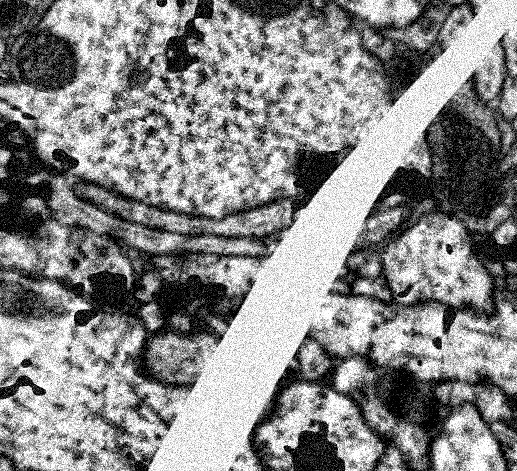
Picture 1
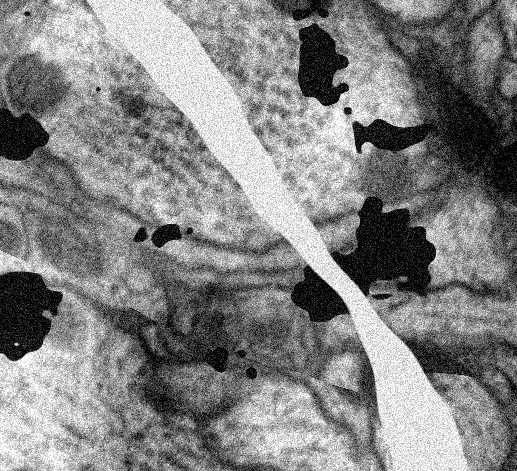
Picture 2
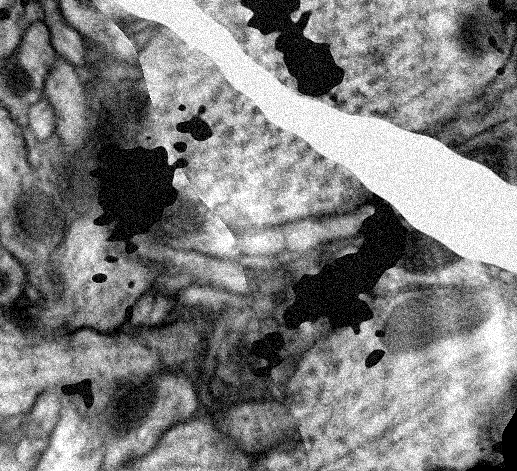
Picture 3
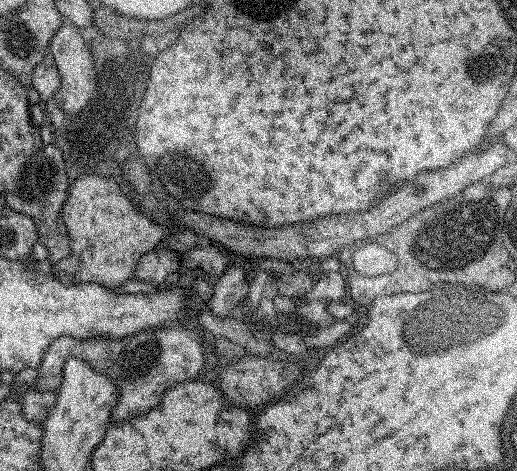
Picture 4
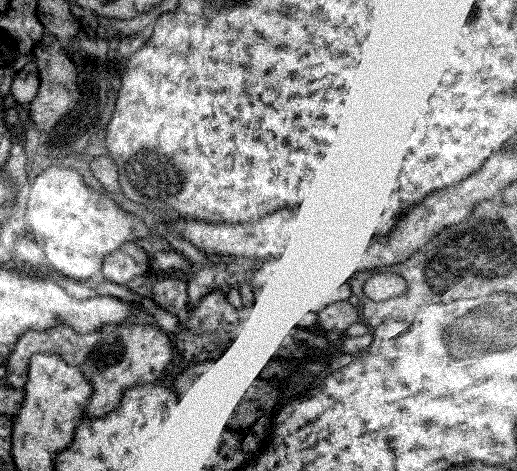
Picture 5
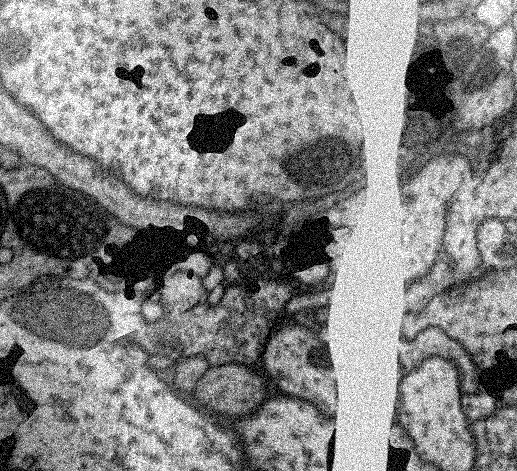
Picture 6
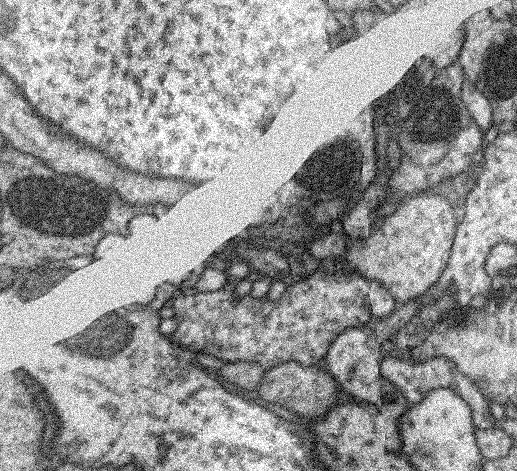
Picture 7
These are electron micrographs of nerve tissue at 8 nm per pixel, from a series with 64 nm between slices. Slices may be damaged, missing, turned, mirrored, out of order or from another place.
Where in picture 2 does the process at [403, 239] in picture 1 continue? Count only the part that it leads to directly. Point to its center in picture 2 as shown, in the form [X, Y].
[454, 244]

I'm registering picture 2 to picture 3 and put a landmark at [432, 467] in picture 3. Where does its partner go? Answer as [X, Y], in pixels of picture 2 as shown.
[30, 468]

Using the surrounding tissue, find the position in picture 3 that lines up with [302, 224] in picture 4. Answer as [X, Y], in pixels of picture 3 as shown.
[281, 223]

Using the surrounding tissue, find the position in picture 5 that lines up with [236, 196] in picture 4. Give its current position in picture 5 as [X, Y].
[201, 197]

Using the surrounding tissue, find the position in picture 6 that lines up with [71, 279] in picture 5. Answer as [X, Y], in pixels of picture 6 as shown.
[420, 290]

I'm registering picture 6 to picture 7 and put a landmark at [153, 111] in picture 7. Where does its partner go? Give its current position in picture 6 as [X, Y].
[159, 140]

